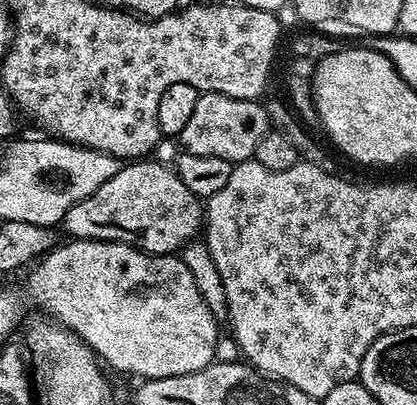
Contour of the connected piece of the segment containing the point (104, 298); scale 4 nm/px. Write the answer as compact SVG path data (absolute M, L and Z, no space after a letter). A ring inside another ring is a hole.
M105 239L67 242L53 247L31 268L28 295L46 314L53 315L59 326L74 332L92 348L105 364L147 380L194 373L214 362L218 319L202 301L202 293L198 293L198 285L194 285L194 277L183 258L172 253L149 255L131 243L111 243Z

